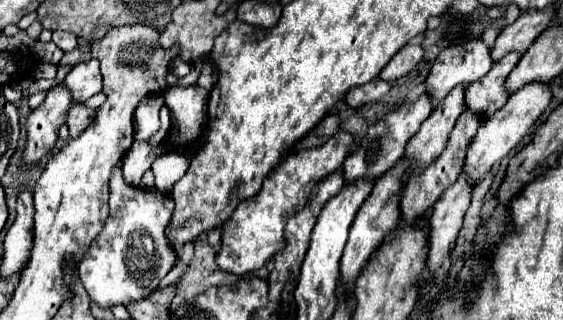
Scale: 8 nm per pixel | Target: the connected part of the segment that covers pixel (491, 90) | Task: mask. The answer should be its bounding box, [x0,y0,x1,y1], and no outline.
[465,53,519,119]

